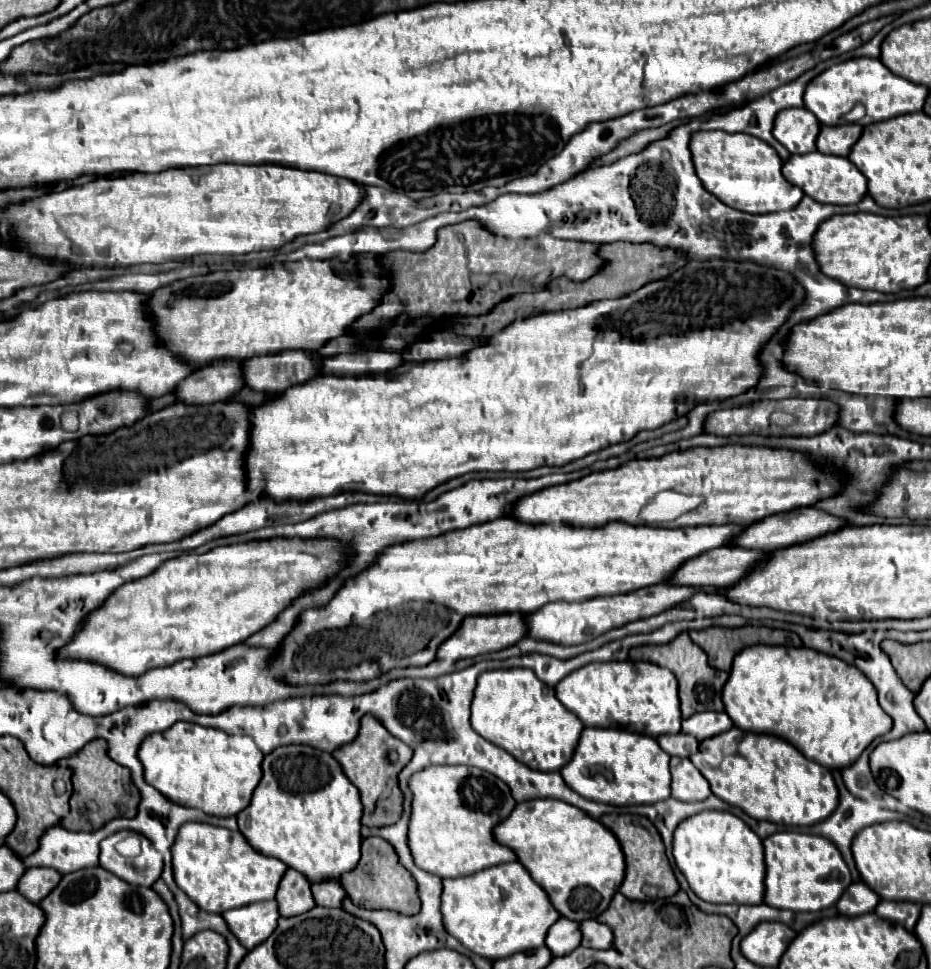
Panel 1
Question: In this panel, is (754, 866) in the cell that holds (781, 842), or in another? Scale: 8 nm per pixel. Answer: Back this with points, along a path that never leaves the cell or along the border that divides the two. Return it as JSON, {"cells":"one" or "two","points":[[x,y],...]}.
{"cells":"two","points":[[762,840],[762,845],[764,848],[764,861],[766,866],[764,881],[765,893],[763,903]]}

